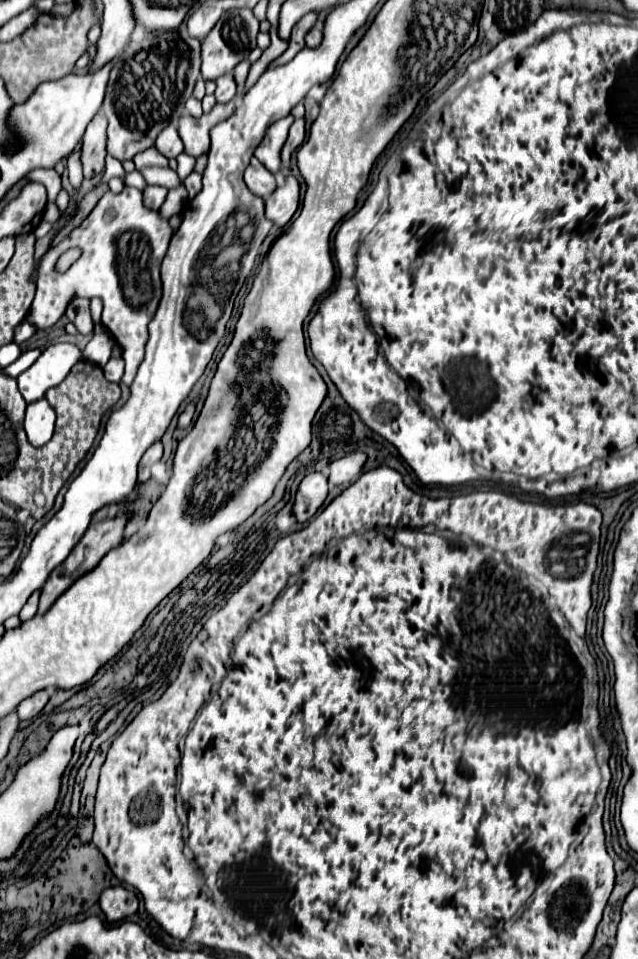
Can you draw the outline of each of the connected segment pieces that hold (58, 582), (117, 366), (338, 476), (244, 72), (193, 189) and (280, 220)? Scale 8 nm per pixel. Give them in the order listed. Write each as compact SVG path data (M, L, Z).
M117 517L117 519L103 521L103 523L95 523L95 525L91 525L87 529L85 537L81 537L81 541L69 553L69 557L61 565L57 565L57 569L53 569L53 573L45 581L45 585L41 589L41 599L39 599L39 613L41 615L49 611L49 607L57 601L57 597L63 591L67 591L81 575L85 575L87 571L91 571L111 549L115 549L121 543L121 539L123 539L123 527L125 527L125 517Z
M109 359L109 363L103 367L105 371L105 379L119 383L123 377L123 361L121 359Z
M349 453L337 461L333 461L329 467L329 481L331 485L349 485L353 483L359 475L361 475L361 469L367 461L367 453Z
M245 59L245 61L241 61L241 65L237 65L237 69L233 71L239 89L243 89L243 85L245 85L245 79L247 79L247 75L249 75L249 67L251 67L251 61Z
M193 171L191 175L187 175L187 177L185 177L183 185L185 185L185 187L187 187L187 191L189 191L189 199L193 199L193 195L197 195L197 193L201 191L201 175Z
M287 177L285 185L277 187L269 199L265 199L267 219L271 219L277 227L285 227L299 207L299 181L295 177Z

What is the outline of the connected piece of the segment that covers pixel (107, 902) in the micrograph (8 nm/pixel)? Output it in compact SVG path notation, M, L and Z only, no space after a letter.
M119 885L119 887L109 887L101 893L99 907L105 913L107 921L115 923L115 921L131 917L139 909L139 901L137 901L135 893L131 893Z

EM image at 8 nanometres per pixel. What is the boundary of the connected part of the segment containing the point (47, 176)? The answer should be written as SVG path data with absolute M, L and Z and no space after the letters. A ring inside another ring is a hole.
M35 169L27 175L27 179L43 183L47 187L47 193L49 193L49 203L55 203L55 197L61 189L61 175L55 169Z

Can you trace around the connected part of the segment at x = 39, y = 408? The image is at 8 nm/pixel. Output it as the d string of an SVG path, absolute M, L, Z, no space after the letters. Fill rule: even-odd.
M39 399L27 405L25 431L31 445L35 447L45 445L53 437L53 427L55 427L55 409L49 405L47 399Z

